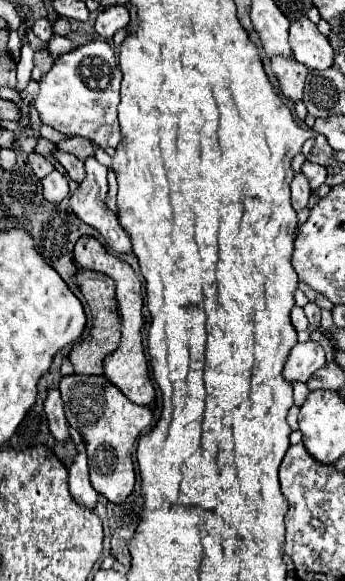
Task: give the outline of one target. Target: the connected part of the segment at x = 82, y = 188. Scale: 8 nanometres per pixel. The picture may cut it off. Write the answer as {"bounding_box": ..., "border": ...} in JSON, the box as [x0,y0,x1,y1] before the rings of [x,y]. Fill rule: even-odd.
{"bounding_box":[69,157,131,253],"border":[[[89,157],[85,161],[85,179],[77,185],[75,193],[69,197],[69,207],[77,215],[77,219],[81,219],[83,223],[97,229],[101,233],[101,237],[109,243],[109,247],[113,247],[117,253],[131,253],[131,239],[117,225],[117,215],[105,205],[105,199],[103,199],[105,195],[107,195],[107,169],[95,157]]]}

